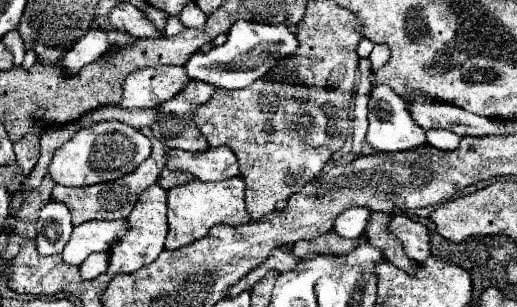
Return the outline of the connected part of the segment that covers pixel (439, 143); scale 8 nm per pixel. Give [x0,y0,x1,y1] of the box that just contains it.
[426,129,460,151]

